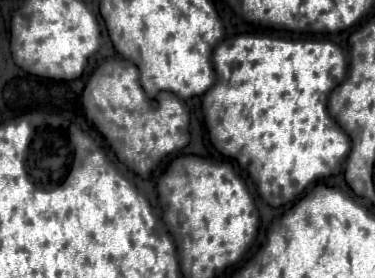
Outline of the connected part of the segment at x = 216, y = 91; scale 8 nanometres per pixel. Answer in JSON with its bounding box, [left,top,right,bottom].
[202,34,350,208]

